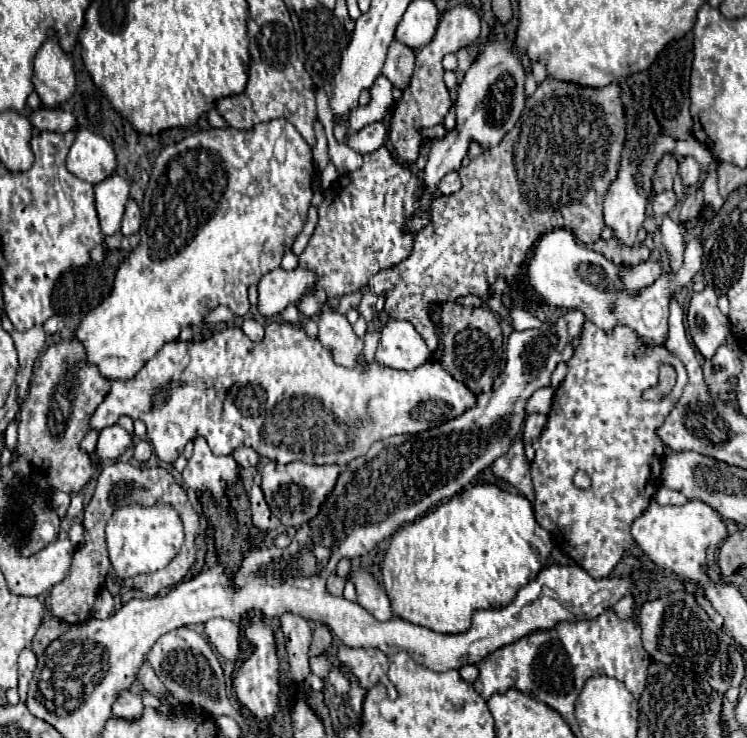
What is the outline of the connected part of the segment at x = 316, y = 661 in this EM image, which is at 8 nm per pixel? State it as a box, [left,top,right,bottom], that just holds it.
[309,655,329,679]

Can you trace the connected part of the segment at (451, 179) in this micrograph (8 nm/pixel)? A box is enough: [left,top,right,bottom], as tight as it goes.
[437,171,461,195]

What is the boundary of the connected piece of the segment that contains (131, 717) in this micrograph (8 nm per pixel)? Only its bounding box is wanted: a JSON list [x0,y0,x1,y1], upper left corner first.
[113,691,143,721]

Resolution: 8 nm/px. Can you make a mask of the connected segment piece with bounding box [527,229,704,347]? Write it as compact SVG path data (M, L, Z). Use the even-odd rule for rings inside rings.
M555 229L543 235L533 251L533 259L529 261L529 285L533 287L535 295L541 297L551 307L563 309L581 309L589 321L593 321L605 333L611 333L615 325L627 325L633 333L641 339L645 347L651 345L651 329L653 331L667 331L669 319L669 295L675 293L681 285L687 285L693 275L702 269L704 246L701 237L693 237L687 241L685 249L685 263L677 275L663 275L659 281L653 281L639 297L627 297L623 293L623 281L619 281L619 267L607 261L601 253L579 245L571 231ZM591 265L593 265L593 283L591 283Z

